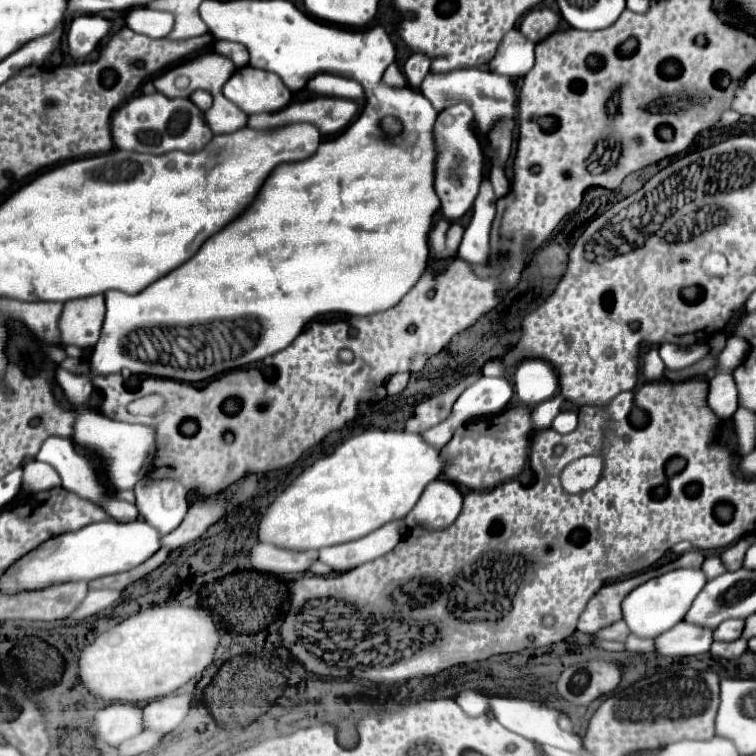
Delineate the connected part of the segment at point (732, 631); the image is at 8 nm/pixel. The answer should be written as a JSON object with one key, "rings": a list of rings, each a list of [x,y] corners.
{"rings":[[[725,620],[725,622],[721,622],[713,630],[715,632],[713,640],[715,642],[731,642],[731,640],[737,640],[741,636],[741,632],[743,632],[743,624],[745,624],[745,620]]]}

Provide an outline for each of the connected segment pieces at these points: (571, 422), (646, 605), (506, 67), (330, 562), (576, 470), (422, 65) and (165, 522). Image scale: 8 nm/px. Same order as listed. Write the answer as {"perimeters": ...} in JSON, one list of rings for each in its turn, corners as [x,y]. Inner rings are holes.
{"perimeters":[[[[565,410],[559,412],[551,424],[553,430],[557,430],[559,434],[569,434],[571,430],[577,428],[577,412],[575,410]]],[[[679,568],[679,570],[671,570],[663,576],[651,578],[645,584],[641,584],[639,588],[631,590],[627,594],[627,600],[623,600],[623,620],[627,622],[631,634],[641,636],[641,638],[655,638],[655,636],[663,634],[665,630],[669,630],[671,626],[675,626],[679,620],[683,620],[691,602],[701,592],[705,582],[707,582],[707,578],[701,570]]],[[[513,28],[503,36],[495,58],[489,62],[489,70],[503,76],[525,76],[535,62],[533,48],[535,44],[531,44],[517,28]]],[[[393,520],[391,524],[385,524],[383,528],[371,532],[359,540],[323,548],[319,552],[319,560],[325,562],[327,566],[331,566],[333,572],[337,572],[337,574],[355,570],[357,566],[391,552],[397,546],[397,542],[401,540],[403,526],[405,526],[405,520]]],[[[585,456],[579,460],[573,460],[563,472],[561,472],[561,484],[567,492],[579,494],[597,484],[603,472],[603,456]]],[[[425,54],[409,56],[409,60],[403,66],[403,72],[405,72],[405,78],[411,88],[419,88],[419,84],[423,82],[423,78],[429,72],[429,64],[431,64],[431,60]]],[[[139,482],[135,496],[139,516],[159,534],[173,532],[189,510],[185,488],[179,482]]]]}

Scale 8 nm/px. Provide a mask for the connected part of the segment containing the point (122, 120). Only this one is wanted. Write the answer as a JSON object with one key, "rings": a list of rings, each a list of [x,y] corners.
{"rings":[[[155,92],[139,94],[115,112],[111,120],[111,136],[119,150],[165,154],[171,150],[199,152],[209,144],[213,132],[205,122],[205,114],[189,98],[167,98],[161,92]]]}

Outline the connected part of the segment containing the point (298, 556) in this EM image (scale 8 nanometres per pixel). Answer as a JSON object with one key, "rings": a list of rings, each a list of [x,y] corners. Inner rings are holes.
{"rings":[[[257,544],[249,550],[249,566],[269,574],[301,574],[317,560],[317,552],[289,552],[273,544]]]}

